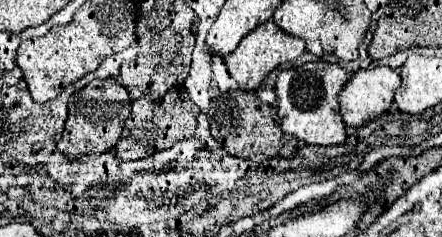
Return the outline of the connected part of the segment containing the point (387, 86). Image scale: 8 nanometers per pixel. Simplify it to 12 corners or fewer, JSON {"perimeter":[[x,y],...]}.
{"perimeter":[[356,71],[338,93],[340,115],[360,127],[388,111],[400,75]]}

